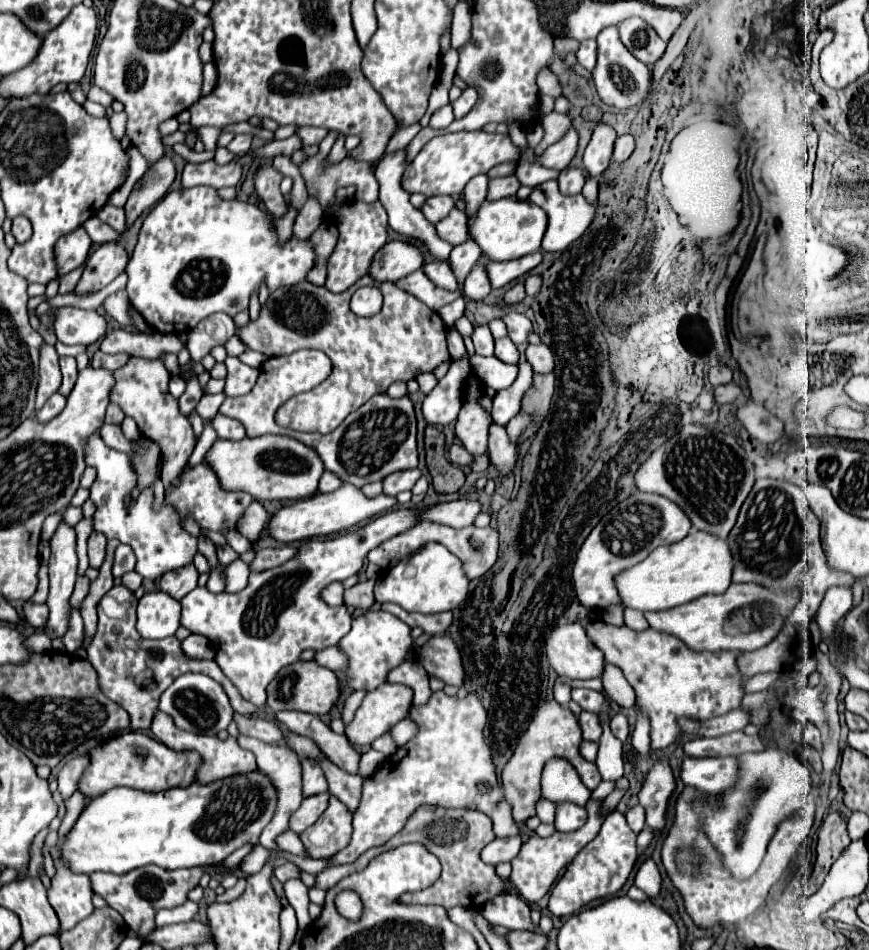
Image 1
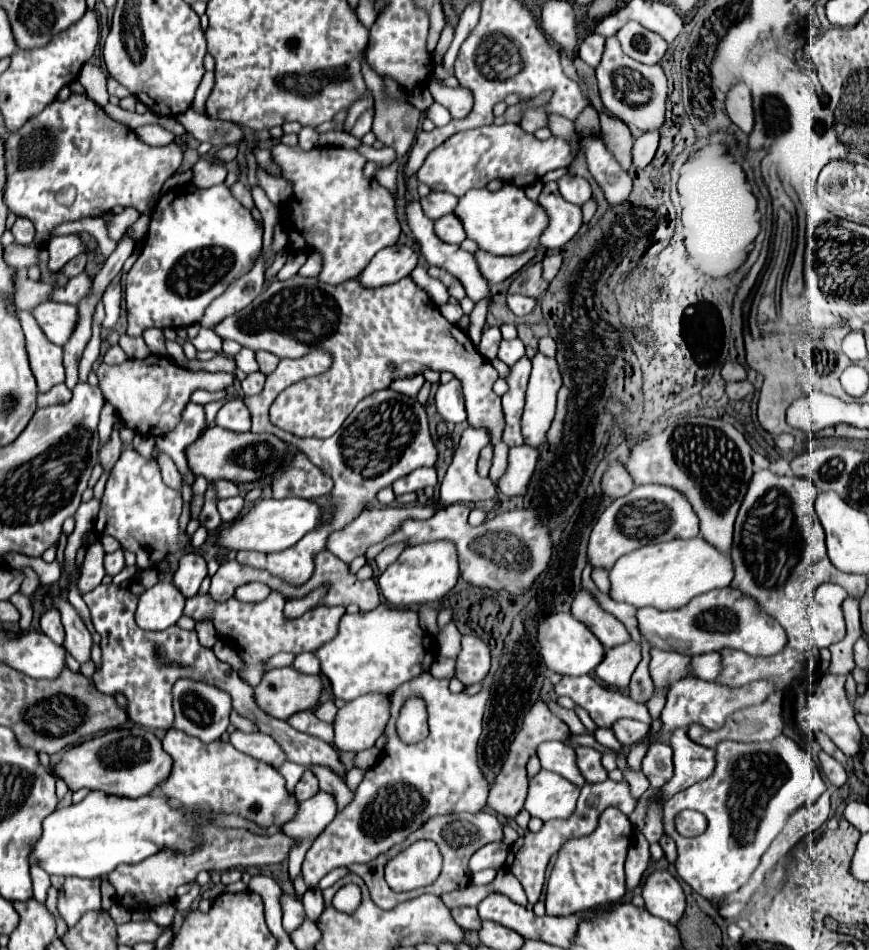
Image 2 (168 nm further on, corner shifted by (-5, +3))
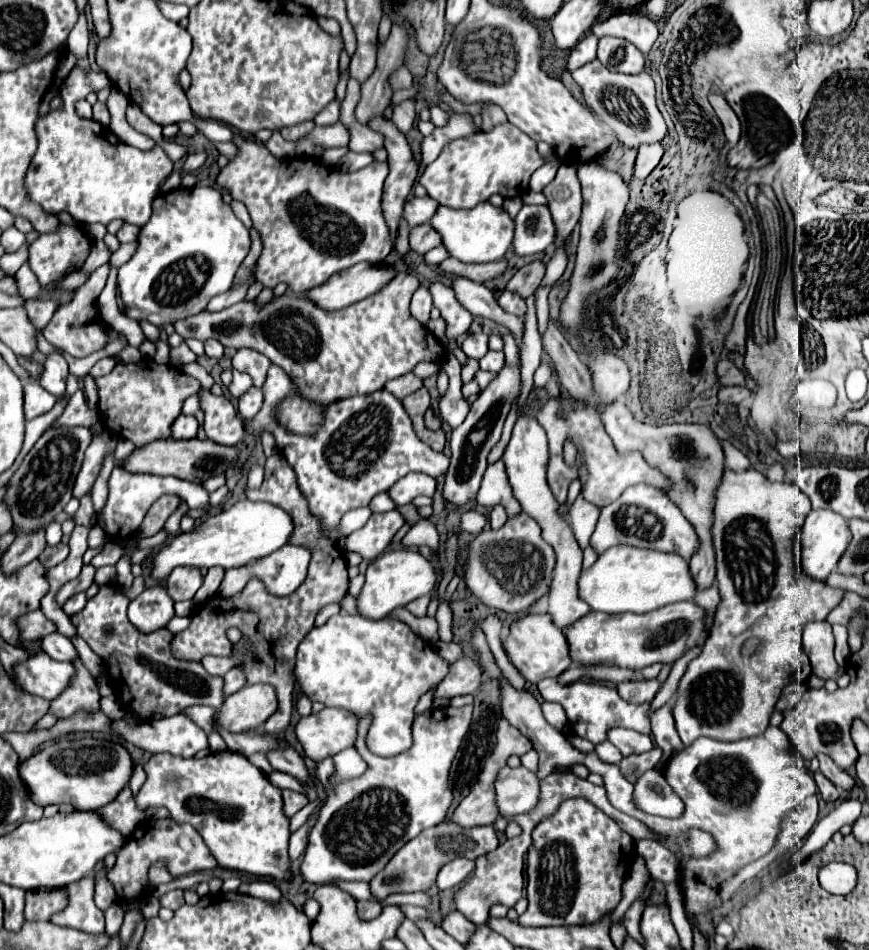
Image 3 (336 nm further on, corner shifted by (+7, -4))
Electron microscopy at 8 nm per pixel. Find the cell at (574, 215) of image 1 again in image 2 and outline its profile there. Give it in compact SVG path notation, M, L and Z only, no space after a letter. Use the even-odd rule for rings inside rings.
M546 183L538 203L546 209L550 217L550 225L540 235L540 245L546 249L564 247L582 227L582 209L578 205L570 205L560 193L556 183Z

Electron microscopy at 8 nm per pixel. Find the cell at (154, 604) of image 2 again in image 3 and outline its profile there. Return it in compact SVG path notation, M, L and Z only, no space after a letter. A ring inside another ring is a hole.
M160 586L146 588L128 606L128 618L140 632L154 632L168 624L174 616L174 602Z

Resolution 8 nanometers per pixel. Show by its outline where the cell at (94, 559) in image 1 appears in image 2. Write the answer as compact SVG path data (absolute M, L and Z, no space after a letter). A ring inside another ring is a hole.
M96 541L88 547L84 563L82 563L82 571L80 571L80 593L88 593L94 587L98 587L102 583L102 577L106 575L104 571L104 549L102 543Z

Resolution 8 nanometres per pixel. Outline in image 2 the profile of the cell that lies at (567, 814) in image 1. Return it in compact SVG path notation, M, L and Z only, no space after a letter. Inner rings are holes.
M542 769L536 777L530 777L530 789L524 807L532 817L540 817L542 821L566 819L576 809L578 793L580 789L576 785Z

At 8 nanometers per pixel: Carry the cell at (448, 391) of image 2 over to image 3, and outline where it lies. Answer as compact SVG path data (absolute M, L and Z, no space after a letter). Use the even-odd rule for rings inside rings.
M460 394L448 396L446 402L444 402L444 418L446 418L446 422L448 422L452 428L460 426L460 424L464 422L464 418L466 418L468 408L470 408L470 404L468 404Z

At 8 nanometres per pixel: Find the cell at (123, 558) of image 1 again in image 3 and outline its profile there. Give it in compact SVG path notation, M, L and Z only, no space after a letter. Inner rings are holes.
M86 564L86 566L82 568L82 574L80 574L76 580L66 582L66 584L58 590L58 594L56 594L58 606L62 606L62 604L64 604L68 598L72 598L74 594L86 592L86 590L90 588L90 584L94 582L94 572L96 572L96 568L94 568L92 564Z

